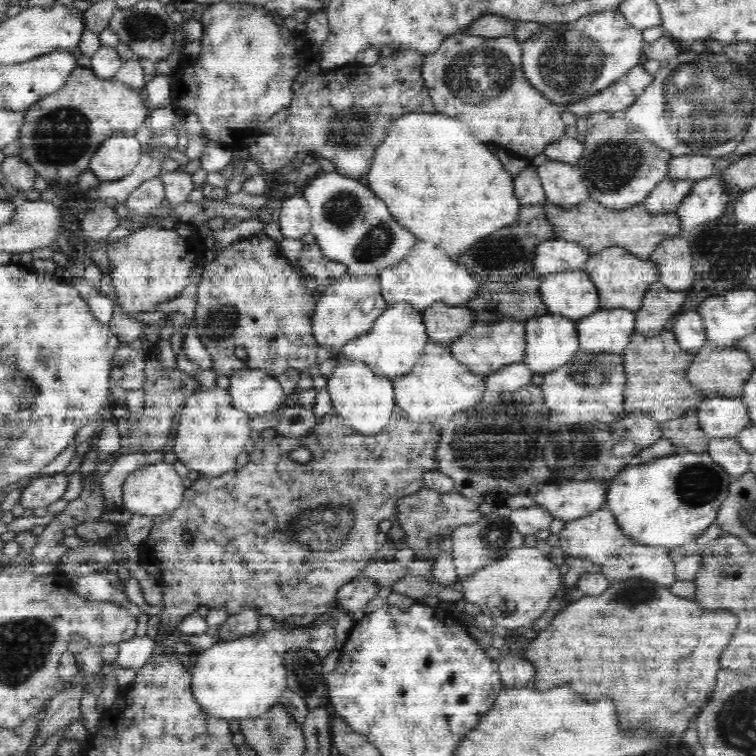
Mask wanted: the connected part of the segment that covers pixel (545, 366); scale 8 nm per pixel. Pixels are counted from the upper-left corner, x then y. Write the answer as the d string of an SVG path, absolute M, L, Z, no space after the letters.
M546 315L525 322L526 348L523 362L534 374L545 374L570 362L578 352L577 322L561 315Z

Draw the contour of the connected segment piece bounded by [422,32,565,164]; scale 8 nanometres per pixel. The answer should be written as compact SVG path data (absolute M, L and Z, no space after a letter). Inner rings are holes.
M463 32L454 33L449 37L445 38L445 41L438 47L438 50L435 50L433 53L426 53L424 55L424 62L422 63L422 78L426 78L428 82L430 82L430 94L438 94L438 96L434 96L434 108L436 108L436 112L440 112L440 114L447 114L448 116L458 118L461 120L474 135L478 137L480 142L486 143L490 146L503 148L509 154L515 155L516 157L521 157L522 159L526 159L528 164L529 158L534 158L534 156L538 156L538 154L542 154L544 152L544 148L548 146L548 144L552 144L552 142L556 142L556 140L560 140L560 138L564 138L564 130L565 124L562 121L562 107L561 105L552 102L552 100L547 99L538 89L535 89L534 86L530 84L530 81L526 78L522 68L522 47L521 43L516 41L514 36L499 36L494 38L484 38L481 35L468 35Z

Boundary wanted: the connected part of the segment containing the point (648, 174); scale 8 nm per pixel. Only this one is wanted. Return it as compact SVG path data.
M618 111L613 113L610 122L606 124L592 124L590 132L585 136L584 151L578 160L578 168L582 172L582 179L586 181L589 197L602 206L612 210L628 209L635 205L642 204L650 192L668 178L669 160L672 153L662 150L661 147L654 146L654 143L646 140L633 140L628 142L628 138L622 136L622 115Z

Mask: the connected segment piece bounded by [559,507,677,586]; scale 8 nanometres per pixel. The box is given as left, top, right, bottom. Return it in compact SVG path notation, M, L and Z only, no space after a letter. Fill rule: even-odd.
M605 507L595 510L592 514L586 515L584 518L567 522L559 534L559 543L569 561L574 557L585 557L592 563L600 564L602 568L601 573L609 580L626 580L632 578L632 576L636 576L636 578L642 578L644 576L644 578L652 578L660 586L670 586L670 584L673 585L677 581L675 562L672 562L670 556L664 552L666 547L646 546L641 542L636 542L634 539L628 538L625 535L625 531L621 529L621 526L618 526L614 513Z

